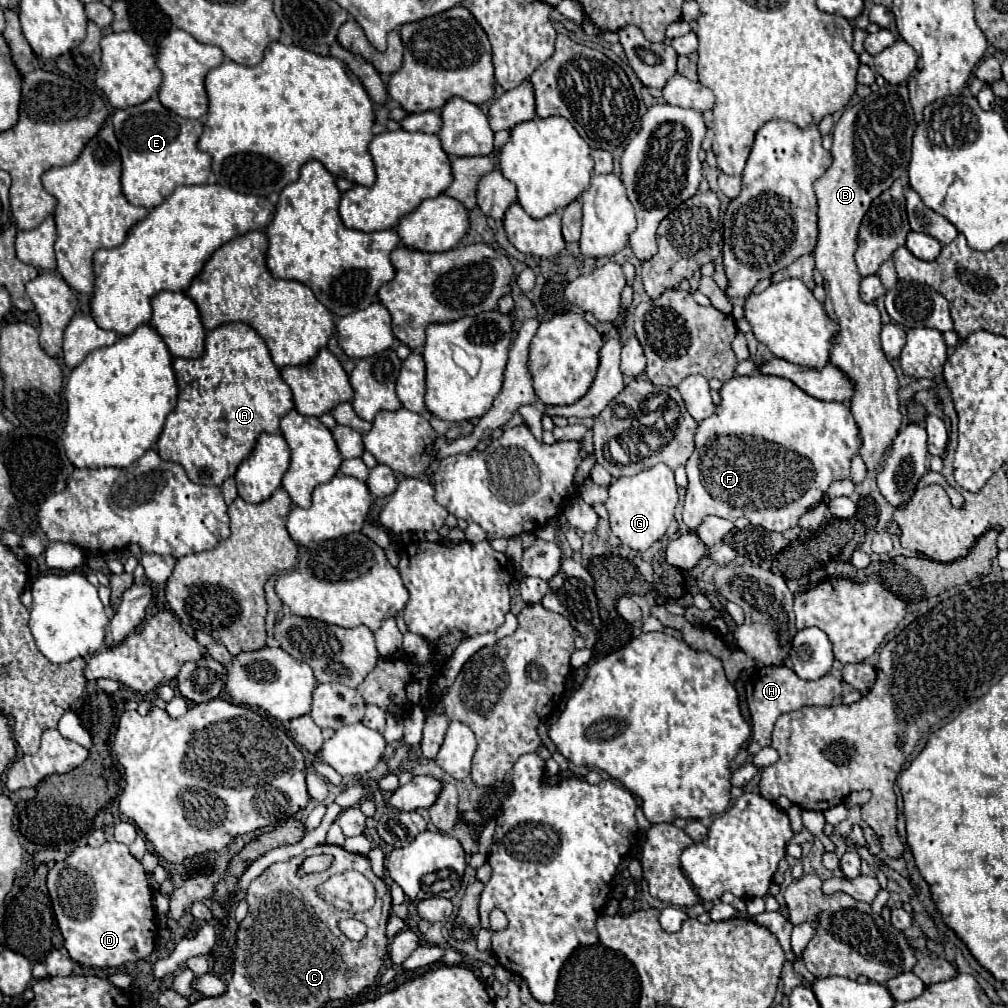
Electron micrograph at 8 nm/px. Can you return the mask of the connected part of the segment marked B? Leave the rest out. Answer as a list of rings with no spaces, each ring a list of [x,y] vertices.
[[[907,83],[877,89],[869,99],[861,99],[845,109],[835,123],[831,147],[833,163],[815,183],[819,201],[819,239],[813,257],[815,267],[825,279],[825,311],[839,325],[839,333],[833,339],[831,363],[855,385],[849,409],[861,431],[863,447],[859,455],[869,471],[877,471],[883,463],[883,457],[897,437],[903,415],[899,411],[899,379],[879,341],[881,315],[873,303],[865,303],[859,297],[861,275],[857,275],[853,253],[857,249],[857,227],[871,201],[897,181],[903,171],[907,173],[915,127]]]

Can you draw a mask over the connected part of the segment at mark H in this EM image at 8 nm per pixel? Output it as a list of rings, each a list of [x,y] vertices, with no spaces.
[[[785,665],[759,669],[753,675],[751,683],[747,685],[747,703],[749,703],[749,711],[751,711],[751,725],[753,725],[751,743],[747,747],[749,753],[755,755],[763,747],[771,745],[771,731],[773,731],[773,725],[779,715],[801,709],[805,705],[825,707],[825,705],[831,705],[835,701],[835,697],[839,697],[839,695],[841,695],[841,681],[829,673],[817,681],[803,681],[795,675],[793,669],[789,669]]]

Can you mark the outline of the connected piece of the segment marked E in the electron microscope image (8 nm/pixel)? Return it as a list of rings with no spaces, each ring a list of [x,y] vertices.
[[[149,99],[137,107],[119,109],[113,113],[111,123],[119,139],[119,153],[123,159],[123,193],[129,203],[153,209],[161,205],[167,195],[179,185],[203,185],[211,175],[211,155],[197,149],[197,141],[203,133],[199,119],[185,119],[171,109],[163,107],[157,99]]]

